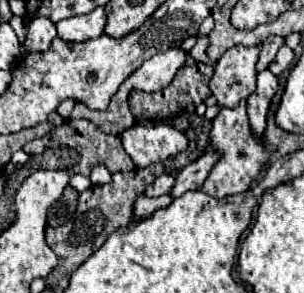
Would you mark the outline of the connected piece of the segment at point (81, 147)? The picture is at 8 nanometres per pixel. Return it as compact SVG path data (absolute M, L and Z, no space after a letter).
M65 120L59 128L55 128L49 136L43 136L39 140L31 140L23 146L23 150L27 154L37 154L37 152L43 152L47 148L47 142L49 140L55 140L59 146L69 146L73 150L79 152L81 160L79 164L75 166L75 172L79 174L85 174L89 176L91 170L97 166L97 164L105 164L113 174L115 172L129 172L129 170L135 170L137 166L133 164L133 160L127 156L127 152L123 150L123 144L121 144L121 138L119 136L109 136L105 132L101 132L95 124L91 124L89 120Z

